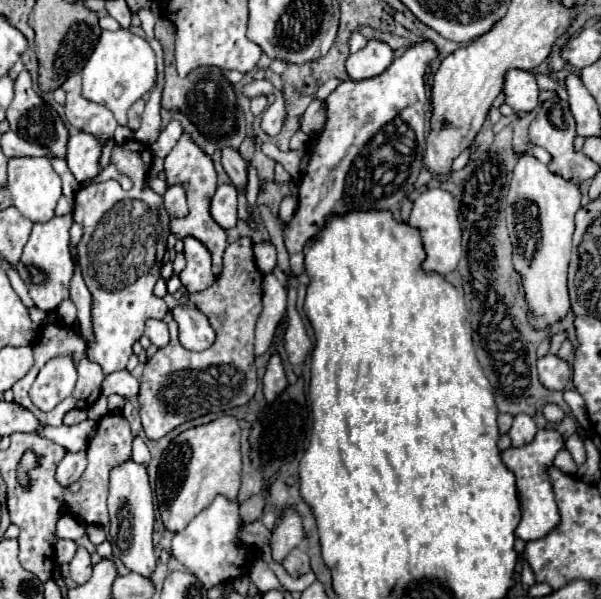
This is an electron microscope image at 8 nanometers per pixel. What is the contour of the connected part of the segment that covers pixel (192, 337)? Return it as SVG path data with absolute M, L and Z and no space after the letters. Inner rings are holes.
M178 304L172 310L174 320L180 328L180 342L188 350L206 350L216 342L216 330L210 320L198 310Z

